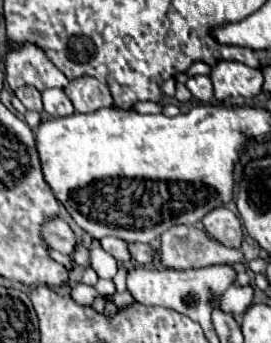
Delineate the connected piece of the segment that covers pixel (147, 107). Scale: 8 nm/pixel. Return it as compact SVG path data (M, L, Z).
M146 101L146 102L136 102L134 104L134 110L141 114L156 114L162 112L163 106L159 103Z

